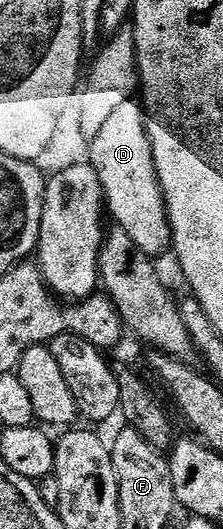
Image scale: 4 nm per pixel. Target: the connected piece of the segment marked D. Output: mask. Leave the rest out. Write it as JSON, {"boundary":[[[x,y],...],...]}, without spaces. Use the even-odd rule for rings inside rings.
{"boundary":[[[136,100],[122,102],[120,106],[107,118],[101,130],[88,145],[87,162],[97,172],[102,186],[104,203],[108,213],[115,218],[114,223],[125,230],[131,237],[137,249],[148,256],[159,258],[172,247],[169,215],[166,213],[165,199],[162,196],[161,183],[154,166],[154,152],[151,150],[150,138],[145,133],[144,107]]]}

